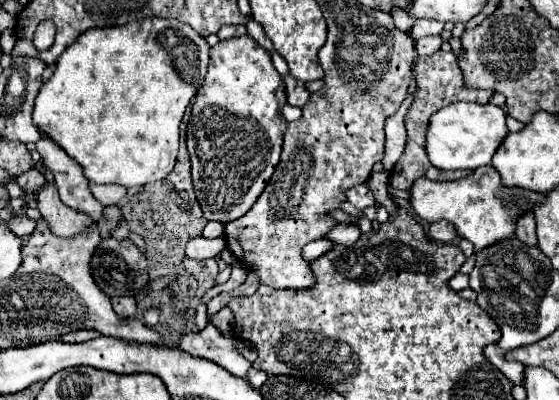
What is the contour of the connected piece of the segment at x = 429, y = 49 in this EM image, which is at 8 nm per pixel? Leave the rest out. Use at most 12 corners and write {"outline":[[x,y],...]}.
{"outline":[[438,35],[422,37],[414,49],[420,57],[430,57],[440,49]]}

